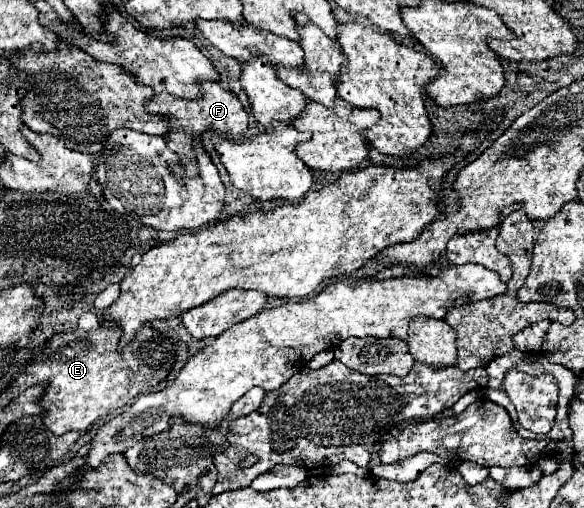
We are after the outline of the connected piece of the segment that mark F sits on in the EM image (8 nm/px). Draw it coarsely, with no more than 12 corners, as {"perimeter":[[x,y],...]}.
{"perimeter":[[218,82],[200,100],[154,94],[150,114],[170,118],[168,148],[198,176],[194,146],[212,132],[240,140],[248,112]]}

